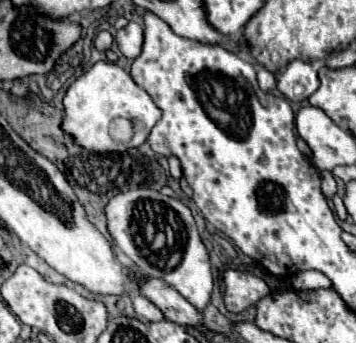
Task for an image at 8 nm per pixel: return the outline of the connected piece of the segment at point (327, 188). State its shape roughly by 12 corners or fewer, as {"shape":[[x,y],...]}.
{"shape":[[322,171],[322,193],[332,199],[336,181],[330,171]]}

